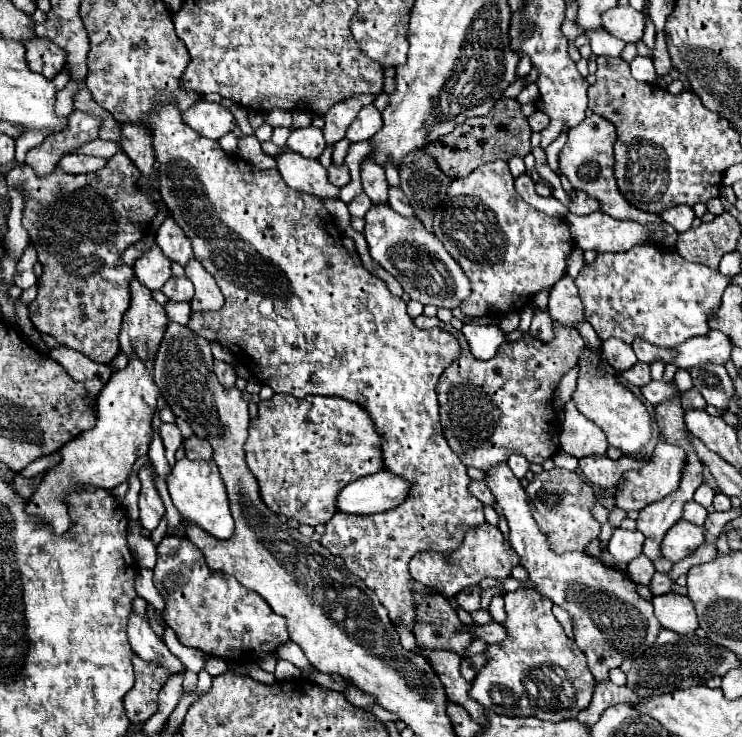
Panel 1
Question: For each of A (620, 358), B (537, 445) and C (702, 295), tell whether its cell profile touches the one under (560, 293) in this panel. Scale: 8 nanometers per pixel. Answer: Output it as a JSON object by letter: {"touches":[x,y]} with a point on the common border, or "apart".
{"A":"apart","B":{"touches":[563,325]},"C":{"touches":[579,298]}}

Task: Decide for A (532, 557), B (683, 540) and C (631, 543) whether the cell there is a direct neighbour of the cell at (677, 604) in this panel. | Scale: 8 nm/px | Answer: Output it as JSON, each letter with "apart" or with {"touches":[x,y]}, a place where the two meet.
{"A":{"touches":[655,615]},"B":"apart","C":"apart"}

